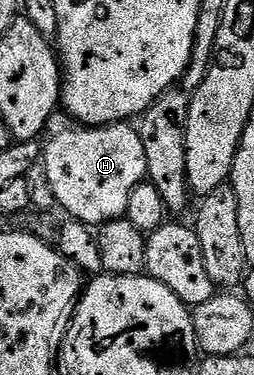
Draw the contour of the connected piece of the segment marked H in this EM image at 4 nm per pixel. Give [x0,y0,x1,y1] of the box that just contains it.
[42,123,148,226]

